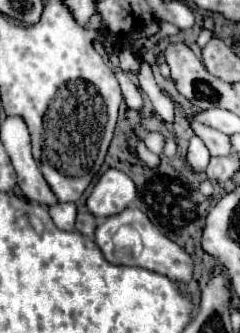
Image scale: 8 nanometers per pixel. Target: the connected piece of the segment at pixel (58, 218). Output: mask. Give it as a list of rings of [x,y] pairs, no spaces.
[[[57,202],[57,204],[49,206],[49,214],[51,214],[51,218],[59,230],[73,230],[75,228],[77,210],[75,210],[73,202],[65,202],[65,204]]]

